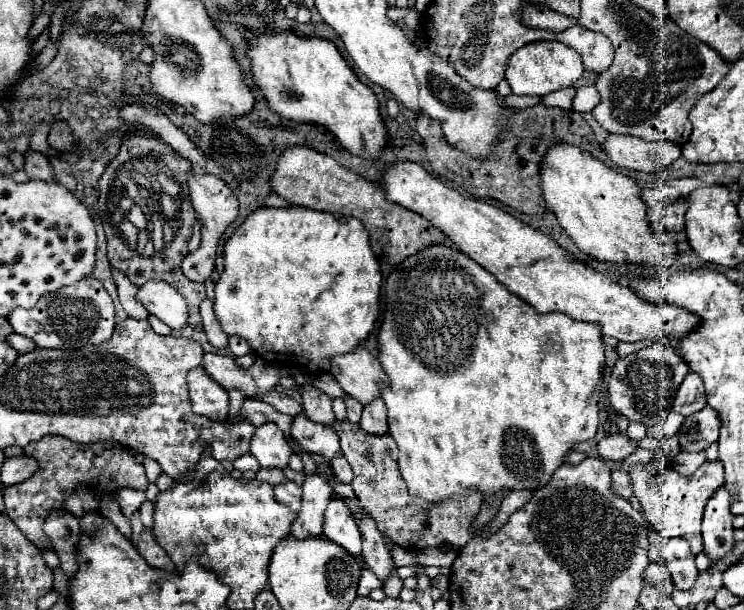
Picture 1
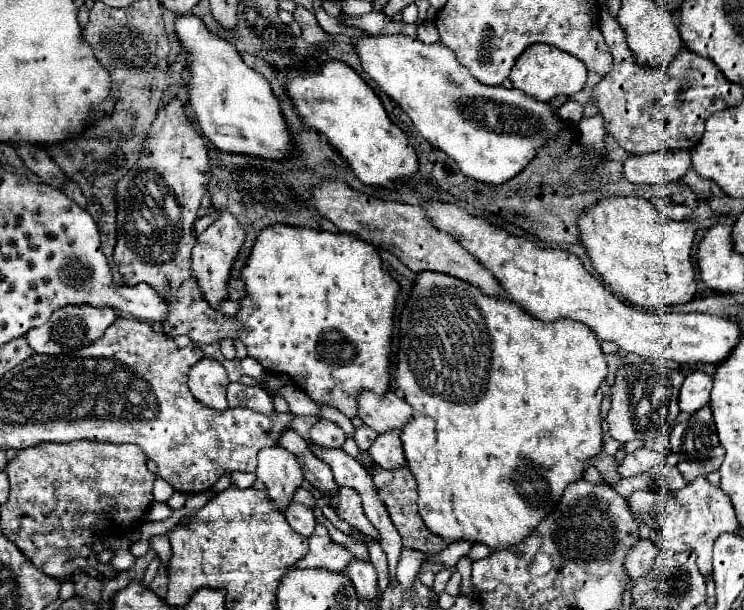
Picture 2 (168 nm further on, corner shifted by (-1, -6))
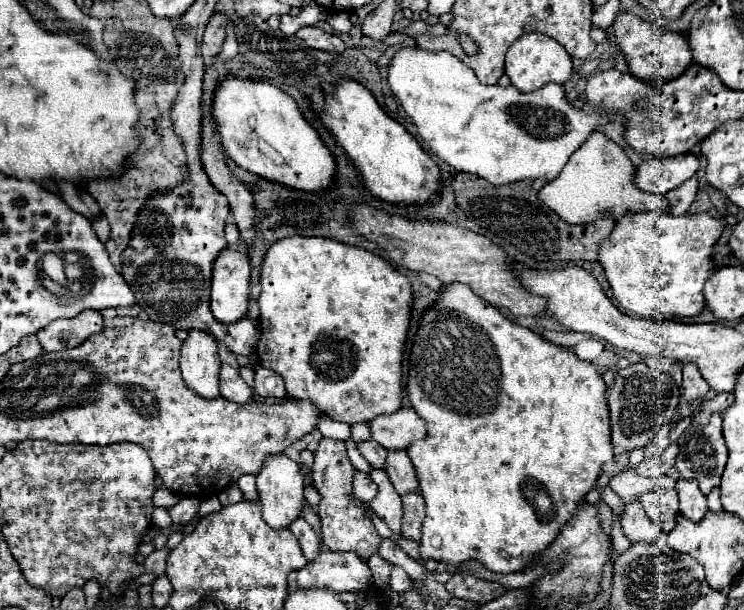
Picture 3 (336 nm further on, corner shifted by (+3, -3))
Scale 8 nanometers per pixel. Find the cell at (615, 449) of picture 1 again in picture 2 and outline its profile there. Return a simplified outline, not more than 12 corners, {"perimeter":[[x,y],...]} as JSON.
{"perimeter":[[638,448],[618,464],[620,476],[636,476],[664,462],[668,452]]}

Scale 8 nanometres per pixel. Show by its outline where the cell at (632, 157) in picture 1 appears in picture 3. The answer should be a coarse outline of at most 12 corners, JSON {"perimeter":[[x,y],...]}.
{"perimeter":[[654,157],[636,167],[634,183],[666,197],[698,171],[698,157]]}

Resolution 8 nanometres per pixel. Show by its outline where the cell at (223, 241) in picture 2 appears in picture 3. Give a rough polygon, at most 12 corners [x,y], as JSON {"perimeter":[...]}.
{"perimeter":[[224,249],[210,309],[230,325],[248,315],[250,261]]}

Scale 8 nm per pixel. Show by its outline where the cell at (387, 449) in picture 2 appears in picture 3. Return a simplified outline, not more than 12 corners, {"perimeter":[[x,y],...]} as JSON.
{"perimeter":[[390,451],[384,471],[398,495],[418,491],[414,465]]}

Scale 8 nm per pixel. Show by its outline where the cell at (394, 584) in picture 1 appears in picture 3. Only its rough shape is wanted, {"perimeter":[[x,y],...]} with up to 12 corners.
{"perimeter":[[354,473],[354,495],[370,503],[378,487],[366,473]]}

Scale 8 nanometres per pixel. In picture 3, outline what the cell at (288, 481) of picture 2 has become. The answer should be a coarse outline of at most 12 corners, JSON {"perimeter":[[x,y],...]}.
{"perimeter":[[286,455],[256,477],[264,521],[278,531],[300,517],[304,477]]}

